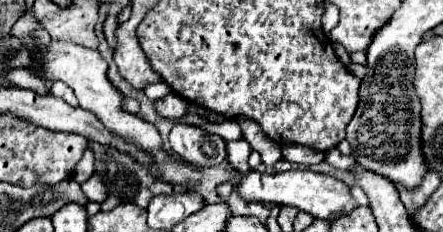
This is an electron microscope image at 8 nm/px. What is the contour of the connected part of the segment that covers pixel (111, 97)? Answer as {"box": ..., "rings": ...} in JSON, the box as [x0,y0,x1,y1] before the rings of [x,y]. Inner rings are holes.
{"box":[38,40,202,186],"rings":[[[52,40],[52,42],[48,44],[48,50],[46,50],[46,54],[44,54],[44,60],[40,62],[38,74],[40,74],[42,78],[46,78],[48,82],[54,82],[54,80],[66,82],[66,84],[74,90],[76,98],[80,100],[80,108],[94,112],[98,118],[102,118],[102,124],[106,124],[108,130],[112,130],[112,132],[118,134],[120,138],[126,138],[126,142],[134,142],[134,144],[142,146],[146,152],[150,152],[152,158],[154,158],[156,164],[158,164],[158,168],[162,170],[166,182],[176,182],[176,184],[186,186],[186,180],[190,180],[190,182],[200,180],[202,170],[198,170],[198,168],[186,168],[186,166],[182,166],[182,164],[176,164],[172,158],[168,158],[168,156],[164,154],[164,150],[162,150],[162,138],[160,138],[158,130],[156,130],[152,124],[140,120],[140,118],[134,116],[134,114],[128,114],[128,112],[120,110],[122,96],[120,96],[120,92],[108,82],[108,78],[106,78],[106,68],[108,68],[108,66],[106,66],[104,58],[102,58],[96,50],[86,48],[86,46],[80,46],[80,44],[70,44],[70,42]]]}

